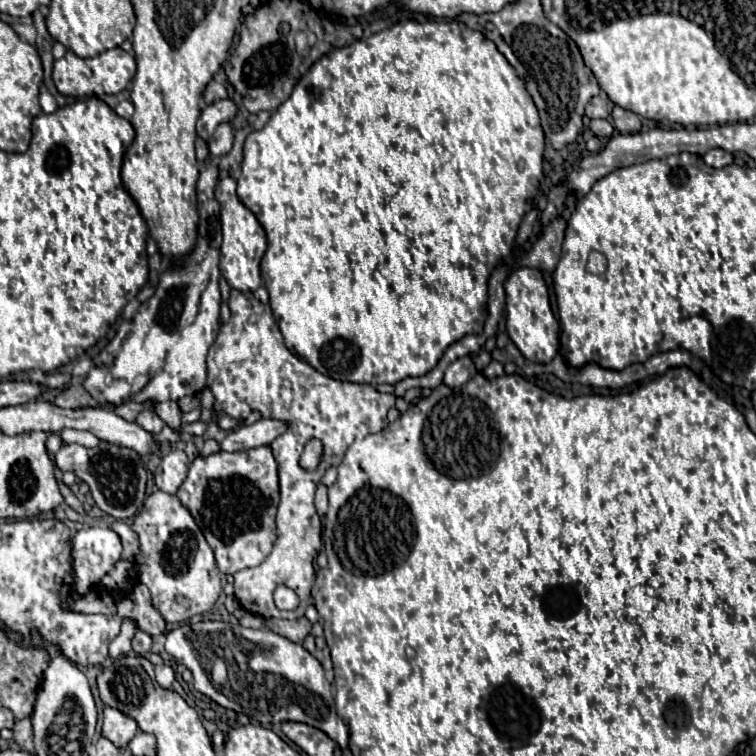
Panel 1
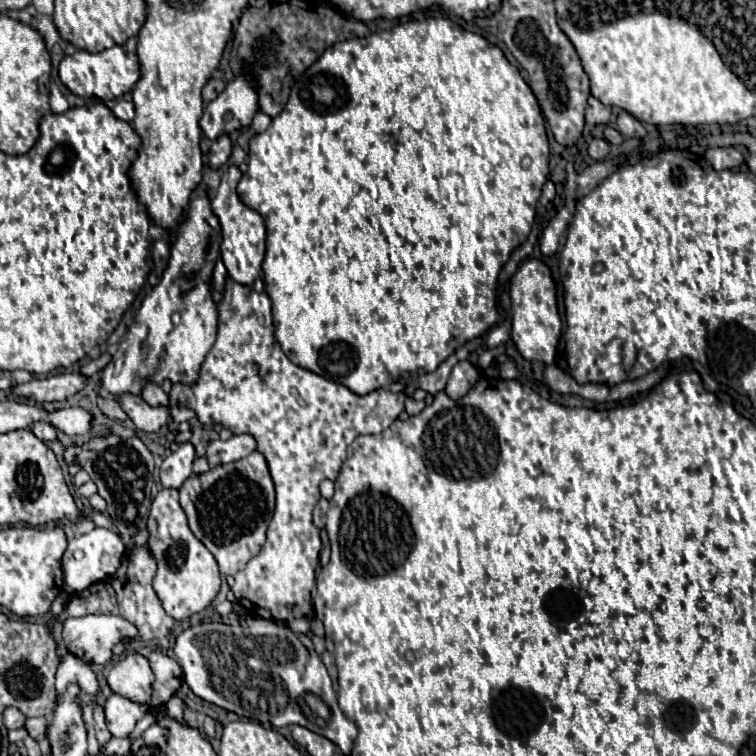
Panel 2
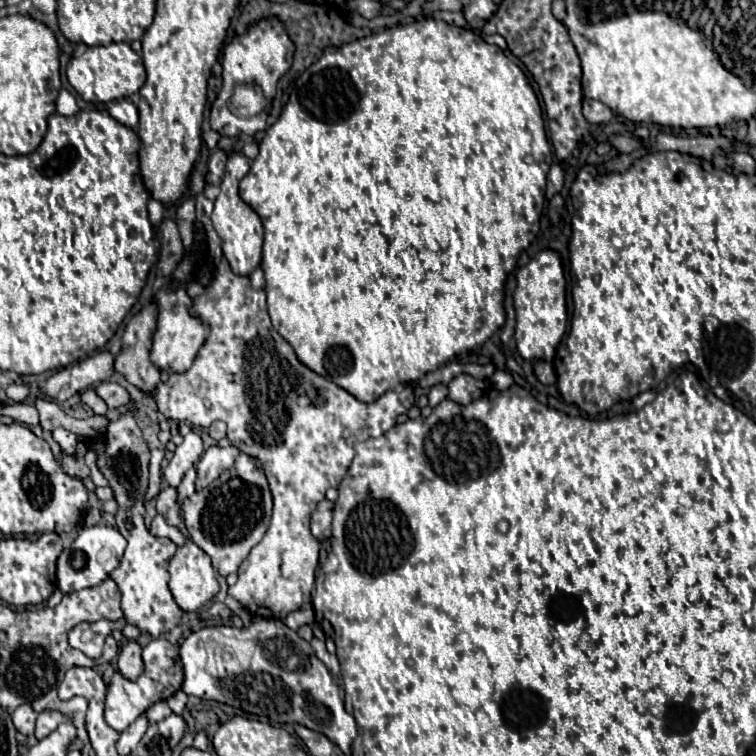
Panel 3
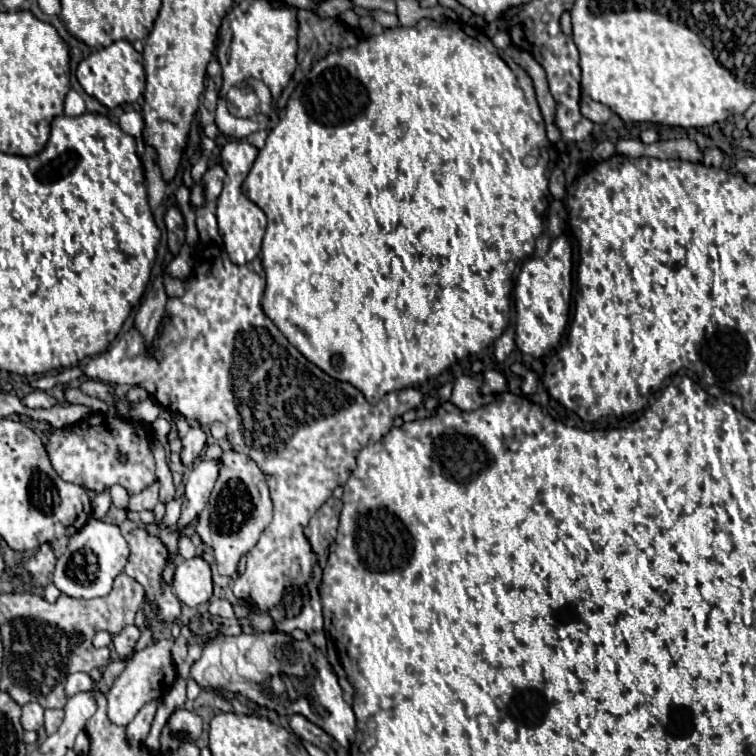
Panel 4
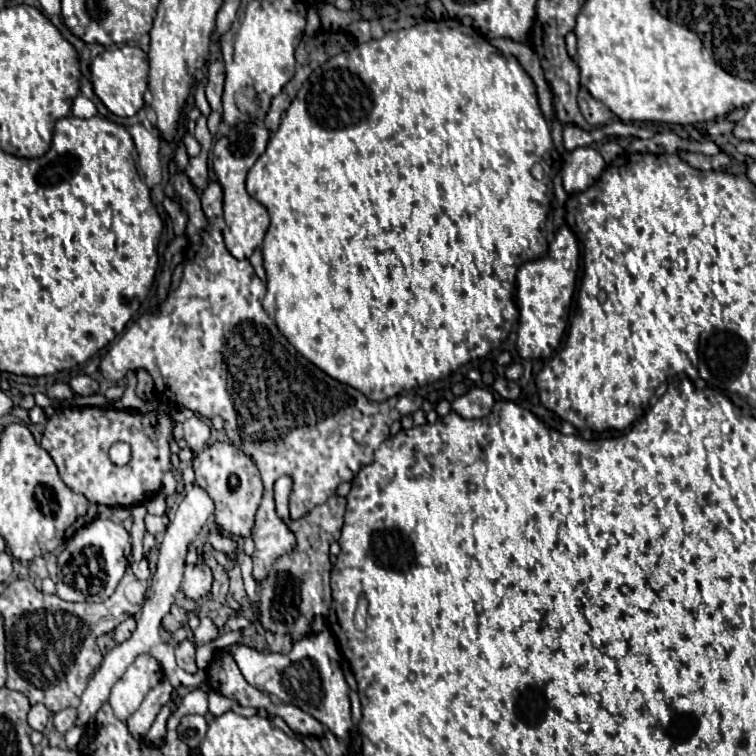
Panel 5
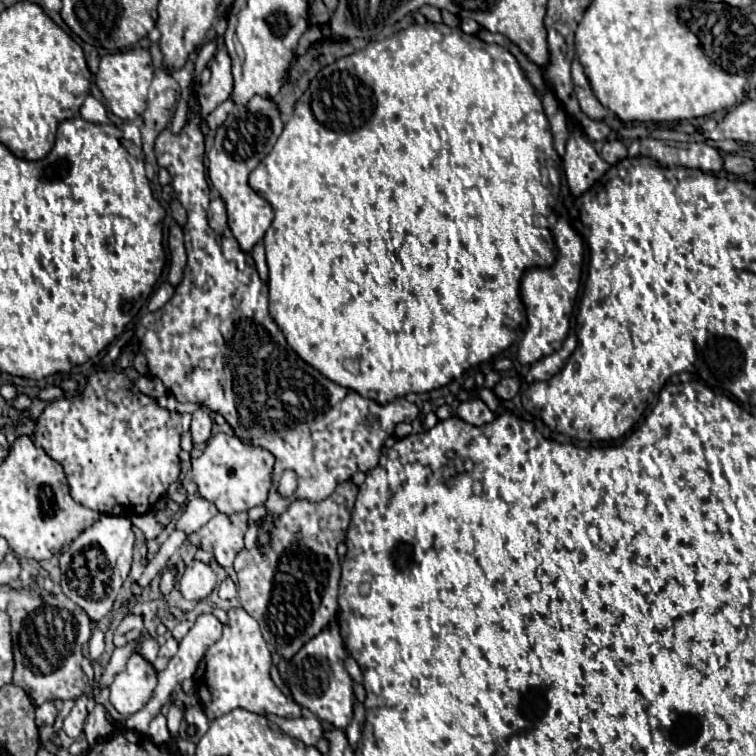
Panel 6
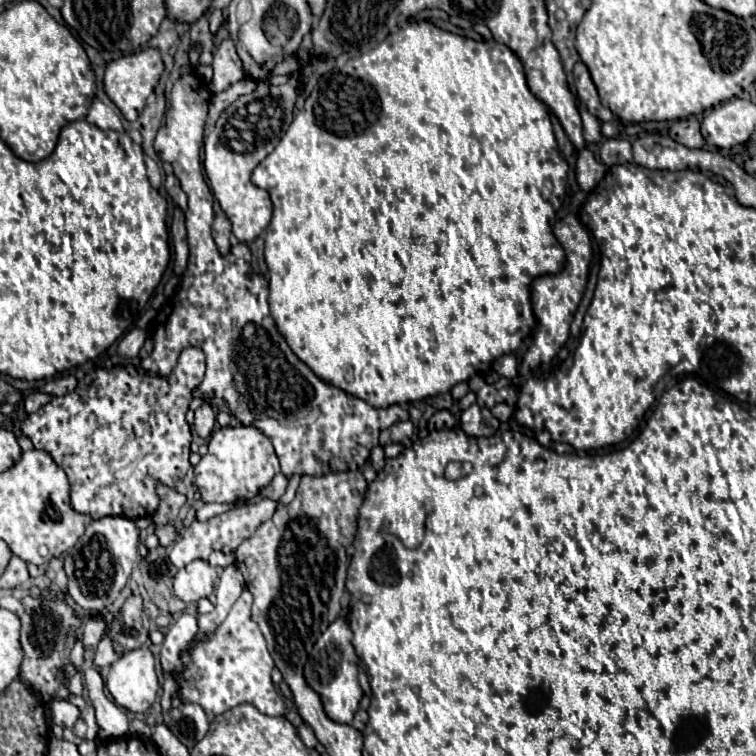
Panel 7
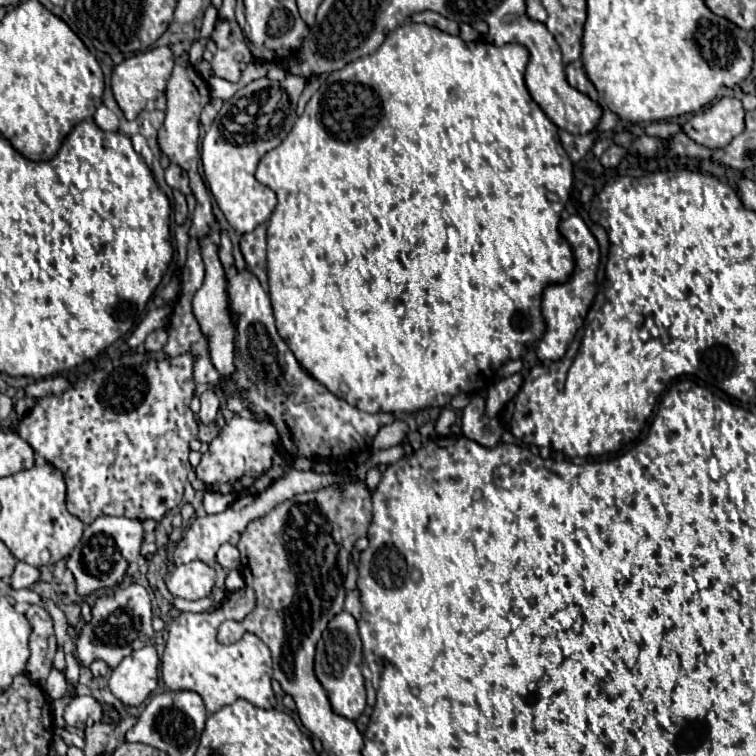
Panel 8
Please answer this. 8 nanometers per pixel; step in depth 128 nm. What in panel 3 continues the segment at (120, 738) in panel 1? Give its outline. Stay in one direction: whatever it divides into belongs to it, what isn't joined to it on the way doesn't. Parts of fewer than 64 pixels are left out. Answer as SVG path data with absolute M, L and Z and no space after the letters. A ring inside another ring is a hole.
M154 638L142 652L144 658L144 672L136 682L126 680L124 676L120 676L118 672L112 676L112 682L108 686L108 694L106 694L106 722L108 726L112 726L116 732L126 730L140 714L144 714L152 704L170 698L174 692L180 690L184 674L182 674L182 666L180 666L180 656L178 656L178 648L172 646L166 638Z

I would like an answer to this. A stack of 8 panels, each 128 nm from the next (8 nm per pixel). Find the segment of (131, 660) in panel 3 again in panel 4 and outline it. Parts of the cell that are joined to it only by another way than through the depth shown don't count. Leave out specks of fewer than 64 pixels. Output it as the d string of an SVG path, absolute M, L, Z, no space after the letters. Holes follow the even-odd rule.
M126 626L120 634L114 636L114 646L120 658L130 658L134 654L134 646L140 638L140 630L136 626Z

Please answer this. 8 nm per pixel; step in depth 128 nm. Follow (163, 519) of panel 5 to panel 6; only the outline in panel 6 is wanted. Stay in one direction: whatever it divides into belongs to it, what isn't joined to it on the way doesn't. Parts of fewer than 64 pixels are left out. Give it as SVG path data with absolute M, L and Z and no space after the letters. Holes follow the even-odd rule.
M154 512L140 514L140 516L132 518L132 524L134 524L134 526L138 526L138 528L144 532L146 540L152 540L152 538L156 538L156 536L162 532L162 524L158 522L158 518L156 518L156 514L154 514Z

